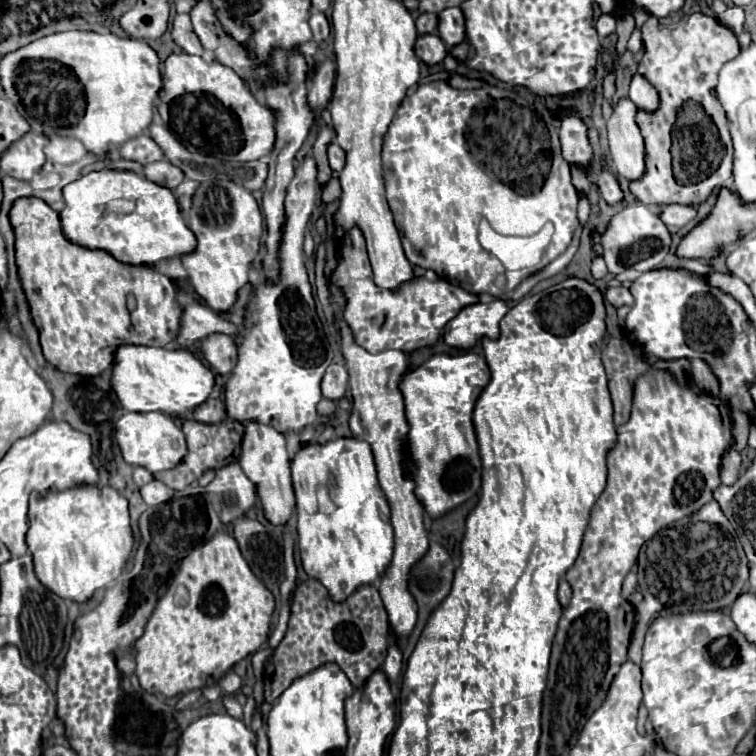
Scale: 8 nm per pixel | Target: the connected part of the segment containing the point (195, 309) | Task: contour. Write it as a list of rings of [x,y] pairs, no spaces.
[[[190,304],[184,306],[182,312],[182,326],[178,332],[178,344],[182,348],[190,348],[196,342],[204,340],[210,334],[228,334],[228,336],[236,336],[240,334],[240,326],[224,320],[222,316],[214,314],[208,306],[204,304]]]

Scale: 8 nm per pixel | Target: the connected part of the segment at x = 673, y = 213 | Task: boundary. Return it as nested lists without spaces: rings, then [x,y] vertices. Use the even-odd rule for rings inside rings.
[[[668,204],[664,206],[660,218],[666,226],[684,226],[688,224],[690,220],[694,220],[698,214],[696,208],[692,206],[682,206],[682,204]]]

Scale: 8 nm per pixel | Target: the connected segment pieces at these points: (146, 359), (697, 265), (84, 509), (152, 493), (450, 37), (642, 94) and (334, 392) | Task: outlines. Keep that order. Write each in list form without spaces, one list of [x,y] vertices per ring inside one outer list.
[[[120,346],[114,356],[112,388],[128,412],[164,412],[186,418],[202,406],[214,388],[214,374],[188,350],[164,350],[150,346]]]
[[[678,260],[678,262],[668,264],[668,266],[686,268],[686,270],[692,270],[692,272],[696,272],[696,274],[708,274],[708,272],[712,272],[712,268],[710,268],[706,262],[700,262],[700,260]]]
[[[76,486],[62,492],[32,492],[30,494],[30,528],[26,544],[34,556],[34,568],[38,580],[64,600],[86,602],[98,588],[104,588],[116,580],[128,562],[134,548],[134,534],[130,528],[128,500],[110,486]]]
[[[152,480],[150,484],[140,488],[140,494],[148,506],[158,506],[158,504],[170,500],[170,496],[174,496],[174,490],[166,488],[166,484],[162,484],[160,480]]]
[[[446,8],[438,16],[440,16],[438,32],[440,32],[440,38],[448,44],[448,48],[454,48],[460,42],[464,42],[466,22],[464,22],[462,10],[460,8]]]
[[[634,74],[630,82],[628,98],[636,104],[638,110],[644,110],[644,112],[656,112],[660,106],[660,96],[656,88],[642,74]]]
[[[330,364],[322,378],[322,396],[328,400],[340,400],[348,390],[348,372],[342,364]]]

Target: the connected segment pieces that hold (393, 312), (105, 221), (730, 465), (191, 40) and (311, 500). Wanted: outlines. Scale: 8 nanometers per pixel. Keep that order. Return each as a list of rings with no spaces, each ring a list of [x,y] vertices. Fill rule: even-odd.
[[[358,228],[350,230],[344,236],[344,248],[342,248],[342,262],[334,270],[334,280],[342,288],[342,292],[348,298],[344,320],[354,332],[354,340],[366,348],[368,352],[376,354],[388,348],[412,352],[422,346],[436,344],[442,328],[458,316],[458,312],[470,304],[478,304],[480,298],[462,290],[456,284],[450,284],[446,280],[428,280],[428,278],[414,278],[412,282],[402,284],[396,292],[378,288],[372,280],[372,268],[366,256],[366,246],[362,232]]]
[[[104,168],[70,182],[68,186],[64,186],[62,192],[66,200],[66,206],[60,212],[62,232],[74,244],[104,250],[116,260],[134,266],[154,266],[160,260],[184,256],[194,252],[196,248],[196,236],[184,222],[174,192],[148,180],[146,176],[138,176],[126,170]],[[116,198],[132,200],[136,204],[134,212],[108,212],[106,204]]]
[[[730,450],[722,458],[720,476],[722,484],[734,484],[740,476],[740,454],[736,450]]]
[[[176,14],[174,22],[172,22],[172,38],[188,54],[202,56],[204,48],[202,48],[198,36],[192,30],[192,22],[190,22],[190,16],[188,14]]]
[[[336,438],[330,440],[326,446],[310,444],[298,450],[298,454],[294,456],[292,482],[298,514],[298,546],[304,572],[322,582],[334,602],[346,600],[364,584],[374,584],[390,566],[394,554],[394,530],[390,524],[390,506],[386,504],[386,496],[378,484],[378,472],[370,444],[356,438]],[[318,486],[328,486],[328,496],[336,506],[332,514],[320,512],[316,498]]]

